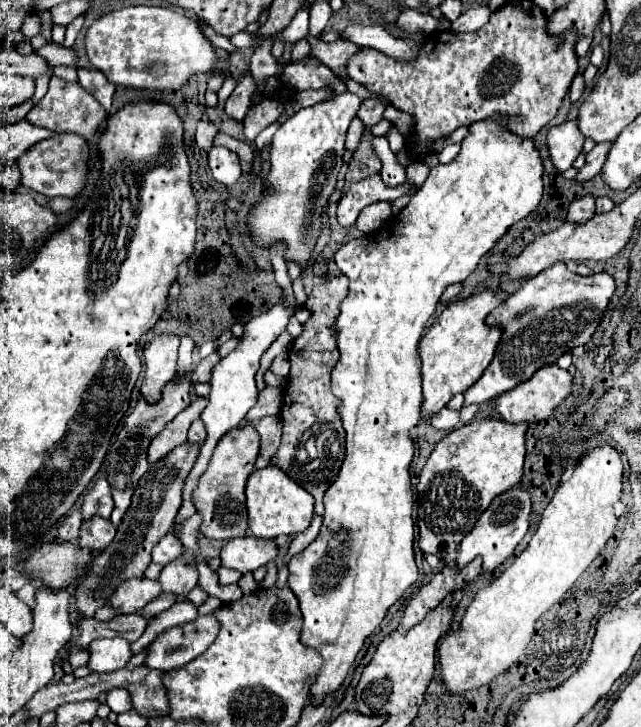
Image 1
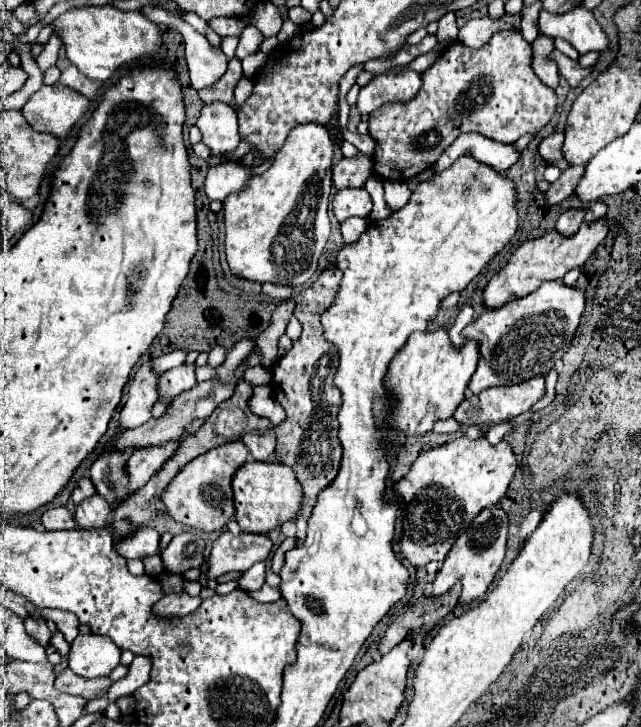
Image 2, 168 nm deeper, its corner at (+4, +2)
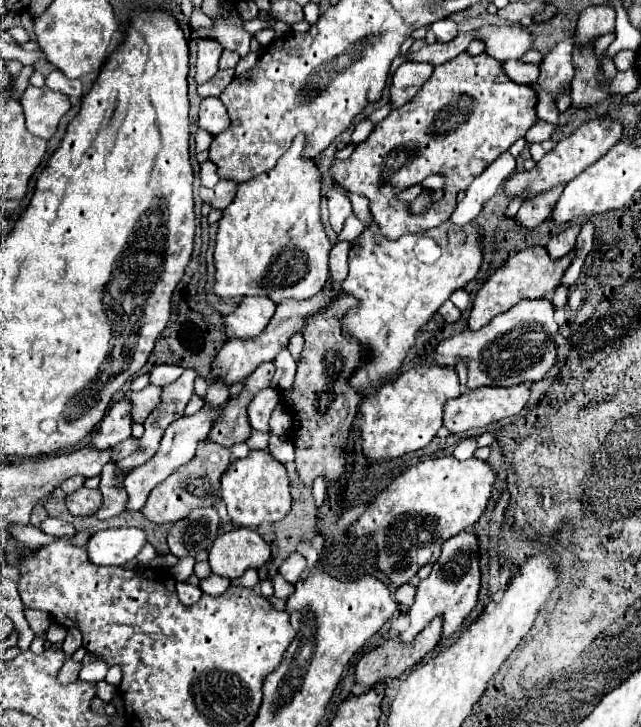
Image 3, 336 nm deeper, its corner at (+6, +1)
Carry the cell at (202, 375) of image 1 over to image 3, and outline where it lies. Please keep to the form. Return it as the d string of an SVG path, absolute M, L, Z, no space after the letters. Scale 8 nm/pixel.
M153 384L143 388L141 392L131 392L131 400L135 402L135 422L143 422L155 410L155 406L159 406L161 392L163 388Z

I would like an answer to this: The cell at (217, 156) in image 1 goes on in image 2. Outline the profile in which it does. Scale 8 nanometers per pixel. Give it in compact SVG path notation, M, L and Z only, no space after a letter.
M221 101L207 103L201 109L197 127L201 129L203 141L211 147L213 155L229 153L239 145L237 113L231 105L225 105Z

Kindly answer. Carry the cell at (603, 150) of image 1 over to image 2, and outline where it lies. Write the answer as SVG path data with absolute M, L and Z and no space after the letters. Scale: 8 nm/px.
M567 167L561 177L549 185L549 189L545 191L545 203L547 205L559 205L563 199L567 199L569 195L573 195L579 179L583 177L585 167Z

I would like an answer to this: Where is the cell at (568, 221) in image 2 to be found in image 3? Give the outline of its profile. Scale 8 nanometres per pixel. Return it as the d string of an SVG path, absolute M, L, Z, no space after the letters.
M571 224L571 226L565 228L563 232L555 234L555 236L549 240L549 244L547 244L547 250L549 250L551 258L561 258L561 256L565 256L569 250L573 250L575 238L577 238L579 230L581 230L579 224Z

